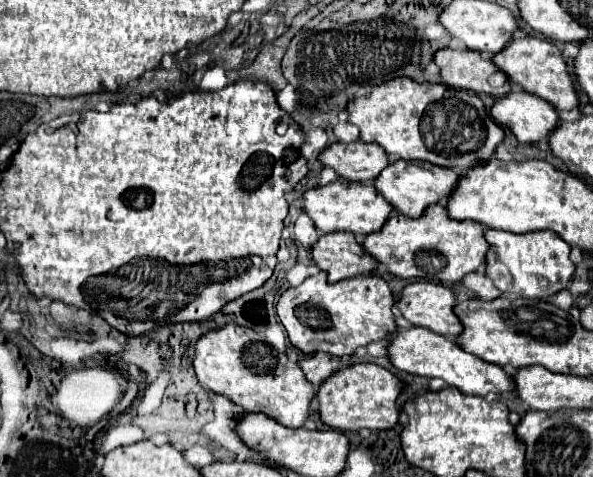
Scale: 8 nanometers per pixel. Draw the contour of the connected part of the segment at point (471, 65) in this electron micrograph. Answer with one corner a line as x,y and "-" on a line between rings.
440,49
434,53
434,63
440,69
442,83
452,89
466,89
474,93
486,93
492,97
500,97
510,91
510,83
506,81
500,87
492,87
488,83
490,75
498,71
492,61
482,59
476,51
454,51
454,49

